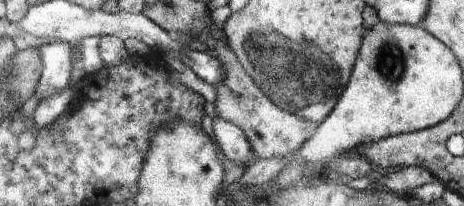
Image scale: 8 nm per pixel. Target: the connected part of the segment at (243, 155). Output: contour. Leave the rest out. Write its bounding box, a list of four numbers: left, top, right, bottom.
[212,117,256,166]

